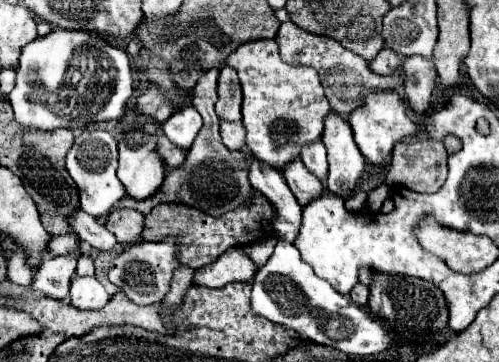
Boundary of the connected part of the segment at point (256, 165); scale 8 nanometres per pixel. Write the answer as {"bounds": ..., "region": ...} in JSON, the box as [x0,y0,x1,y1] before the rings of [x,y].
{"bounds":[245,152,301,242],"region":[[[245,152],[245,162],[249,166],[249,182],[255,190],[265,194],[265,198],[275,208],[275,234],[279,240],[295,242],[297,230],[301,226],[301,206],[281,172],[265,166],[265,162],[253,158],[253,154]]]}

